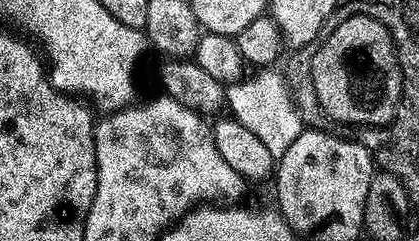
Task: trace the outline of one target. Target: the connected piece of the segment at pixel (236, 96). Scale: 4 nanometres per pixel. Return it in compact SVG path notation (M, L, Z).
M263 68L252 74L255 75L228 83L224 89L224 101L230 115L258 136L274 160L277 160L297 140L305 123L291 98L286 77L280 71L277 73L276 69Z

